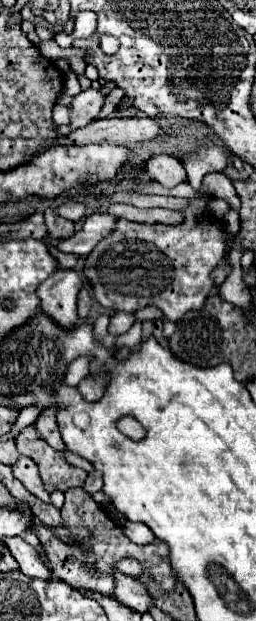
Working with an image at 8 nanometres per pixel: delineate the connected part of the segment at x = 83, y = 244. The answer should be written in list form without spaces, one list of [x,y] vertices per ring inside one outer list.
[[[92,214],[84,220],[82,228],[76,230],[68,240],[56,240],[56,244],[62,248],[62,252],[74,252],[86,256],[114,228],[116,220],[118,218],[110,214]]]

